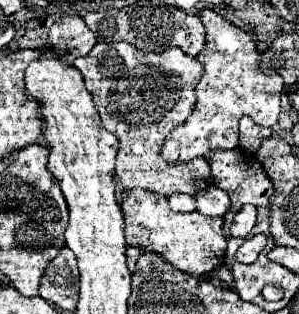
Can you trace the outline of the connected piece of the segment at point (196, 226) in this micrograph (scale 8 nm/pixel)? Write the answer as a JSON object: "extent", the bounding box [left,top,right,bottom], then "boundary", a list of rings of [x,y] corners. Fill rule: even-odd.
{"extent":[121,188,227,276],"boundary":[[[131,188],[121,194],[121,208],[125,216],[125,234],[129,246],[139,246],[157,254],[163,254],[167,262],[171,262],[177,270],[203,276],[225,262],[227,239],[223,234],[222,217],[209,217],[195,212],[175,214],[169,210],[169,202],[161,194],[151,194],[149,190]]]}

